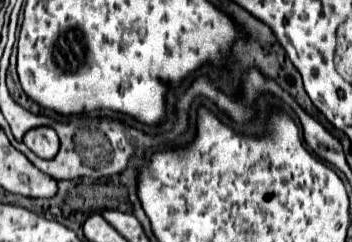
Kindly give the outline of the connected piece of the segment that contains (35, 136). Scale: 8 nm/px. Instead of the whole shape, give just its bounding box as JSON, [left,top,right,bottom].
[22,126,60,158]

